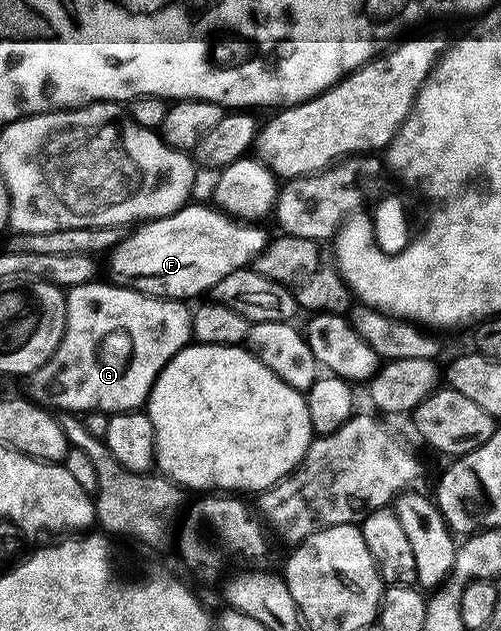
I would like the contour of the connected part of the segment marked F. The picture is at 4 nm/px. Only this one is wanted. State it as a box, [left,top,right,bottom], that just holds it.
[114,203,269,302]

